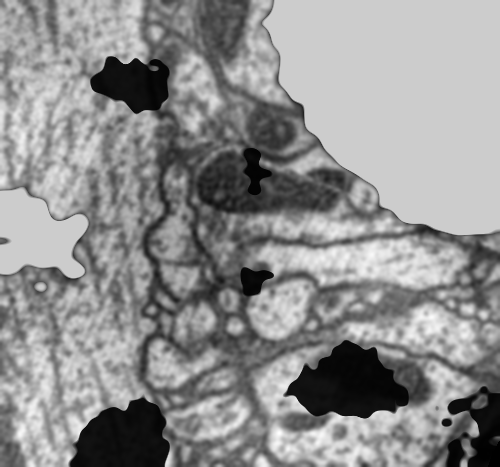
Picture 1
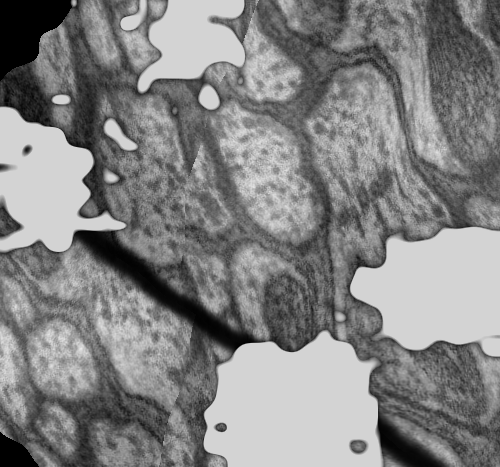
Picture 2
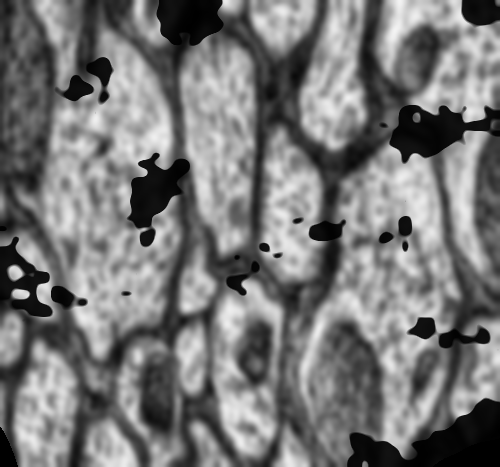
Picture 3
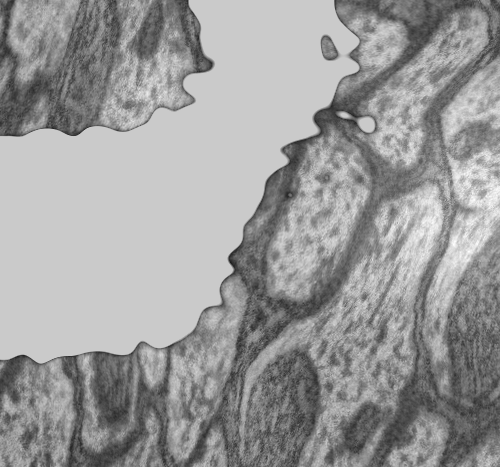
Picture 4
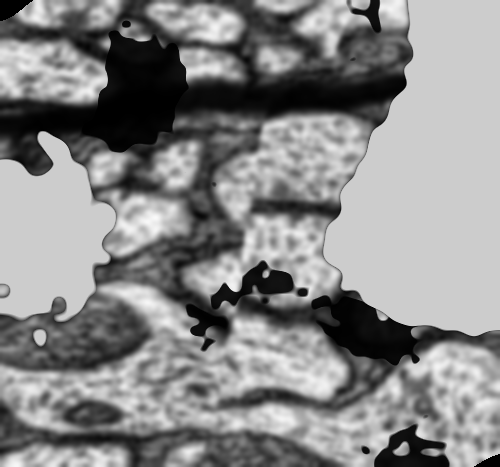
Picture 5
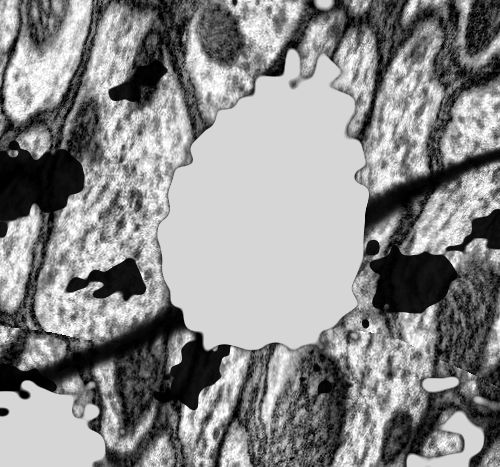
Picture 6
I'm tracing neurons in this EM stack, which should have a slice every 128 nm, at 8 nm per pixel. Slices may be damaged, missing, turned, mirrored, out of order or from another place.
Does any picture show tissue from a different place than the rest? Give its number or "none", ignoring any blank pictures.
1

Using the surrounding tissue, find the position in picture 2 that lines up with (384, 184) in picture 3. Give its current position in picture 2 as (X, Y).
(351, 112)

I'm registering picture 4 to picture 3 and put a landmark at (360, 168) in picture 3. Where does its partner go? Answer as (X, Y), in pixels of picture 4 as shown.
(396, 192)

